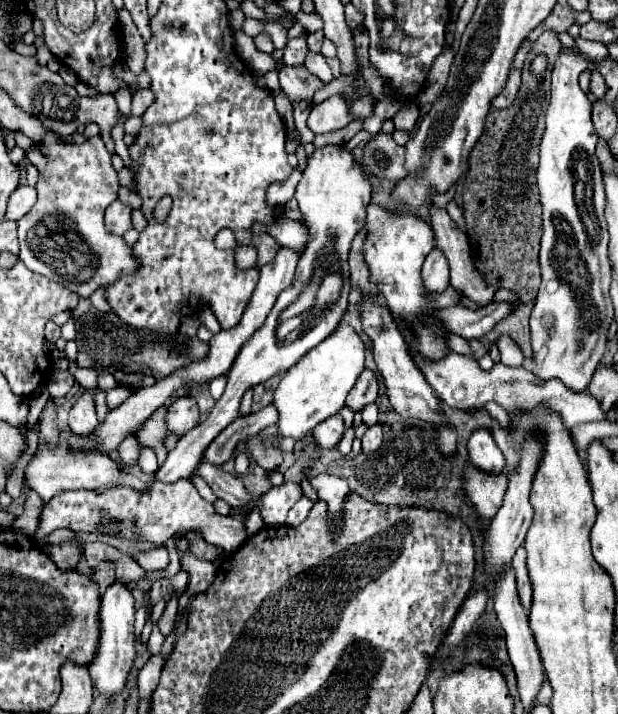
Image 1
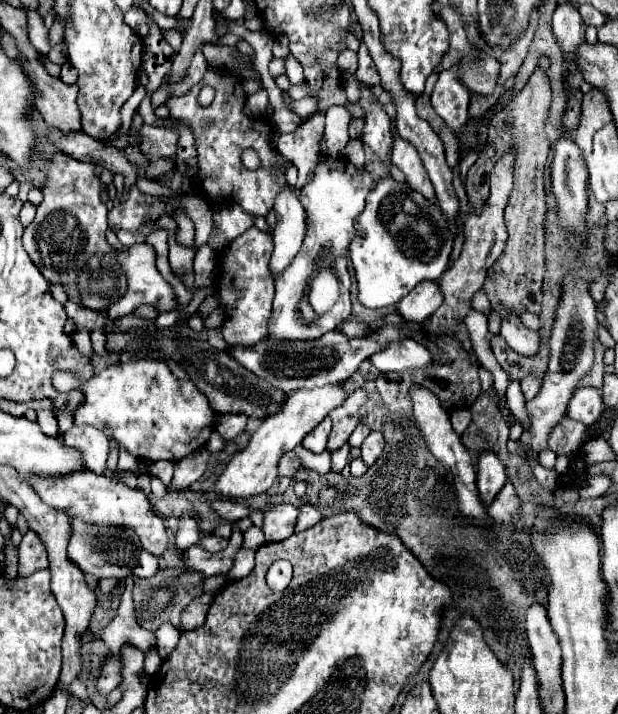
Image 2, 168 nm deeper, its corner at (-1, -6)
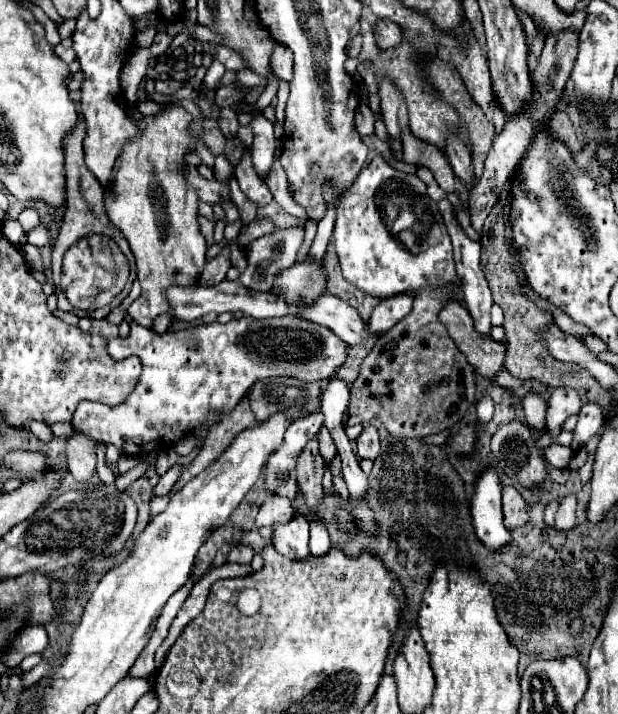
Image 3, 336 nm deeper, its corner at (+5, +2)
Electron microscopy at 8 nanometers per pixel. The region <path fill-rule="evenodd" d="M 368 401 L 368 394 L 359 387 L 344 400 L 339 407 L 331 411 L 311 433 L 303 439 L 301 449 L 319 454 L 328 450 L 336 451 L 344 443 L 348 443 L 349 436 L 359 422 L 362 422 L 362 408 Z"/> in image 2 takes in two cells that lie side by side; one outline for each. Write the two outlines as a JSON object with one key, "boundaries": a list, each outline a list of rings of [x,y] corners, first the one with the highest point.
{"boundaries":[[[[359,387],[344,400],[339,407],[331,411],[332,428],[329,435],[327,450],[336,451],[344,443],[348,443],[349,436],[355,430],[359,422],[362,422],[362,408],[368,401],[368,394],[364,388]]],[[[327,416],[306,436],[306,439],[303,439],[300,444],[301,449],[309,450],[316,454],[326,451],[331,428],[331,418]]]]}

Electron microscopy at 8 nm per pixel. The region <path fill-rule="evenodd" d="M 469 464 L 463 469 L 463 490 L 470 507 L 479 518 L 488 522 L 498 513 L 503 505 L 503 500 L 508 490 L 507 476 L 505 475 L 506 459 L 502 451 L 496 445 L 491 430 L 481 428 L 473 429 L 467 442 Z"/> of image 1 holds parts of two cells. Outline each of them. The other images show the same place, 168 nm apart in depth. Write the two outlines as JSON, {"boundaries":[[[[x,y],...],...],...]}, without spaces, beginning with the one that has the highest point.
{"boundaries":[[[[485,428],[473,429],[467,443],[469,466],[480,469],[483,473],[491,473],[491,475],[506,471],[507,461],[496,445],[491,430]]],[[[469,465],[463,471],[463,490],[468,504],[479,518],[489,522],[502,507],[508,490],[505,472],[491,475]]]]}

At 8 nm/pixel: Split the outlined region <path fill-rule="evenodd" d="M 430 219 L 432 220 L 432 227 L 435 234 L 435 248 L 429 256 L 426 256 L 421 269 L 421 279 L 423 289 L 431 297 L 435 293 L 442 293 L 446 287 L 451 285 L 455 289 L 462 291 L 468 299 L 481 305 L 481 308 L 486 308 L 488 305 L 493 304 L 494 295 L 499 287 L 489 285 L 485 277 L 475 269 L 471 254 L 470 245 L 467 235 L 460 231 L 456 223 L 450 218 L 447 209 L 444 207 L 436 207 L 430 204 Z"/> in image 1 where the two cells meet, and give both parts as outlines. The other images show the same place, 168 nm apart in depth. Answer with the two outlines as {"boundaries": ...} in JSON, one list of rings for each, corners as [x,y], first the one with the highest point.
{"boundaries":[[[[430,204],[430,219],[432,220],[432,227],[435,234],[435,248],[442,251],[448,260],[449,276],[451,286],[455,289],[462,291],[468,299],[481,305],[481,308],[486,308],[488,305],[493,304],[494,295],[499,287],[495,285],[489,285],[486,282],[485,277],[481,276],[481,273],[475,269],[471,254],[470,245],[467,235],[460,231],[456,223],[450,218],[447,213],[447,209],[444,207],[436,207],[436,205]]],[[[434,248],[429,256],[426,256],[421,269],[423,289],[431,297],[435,293],[442,293],[451,285],[448,260],[442,251]]]]}

